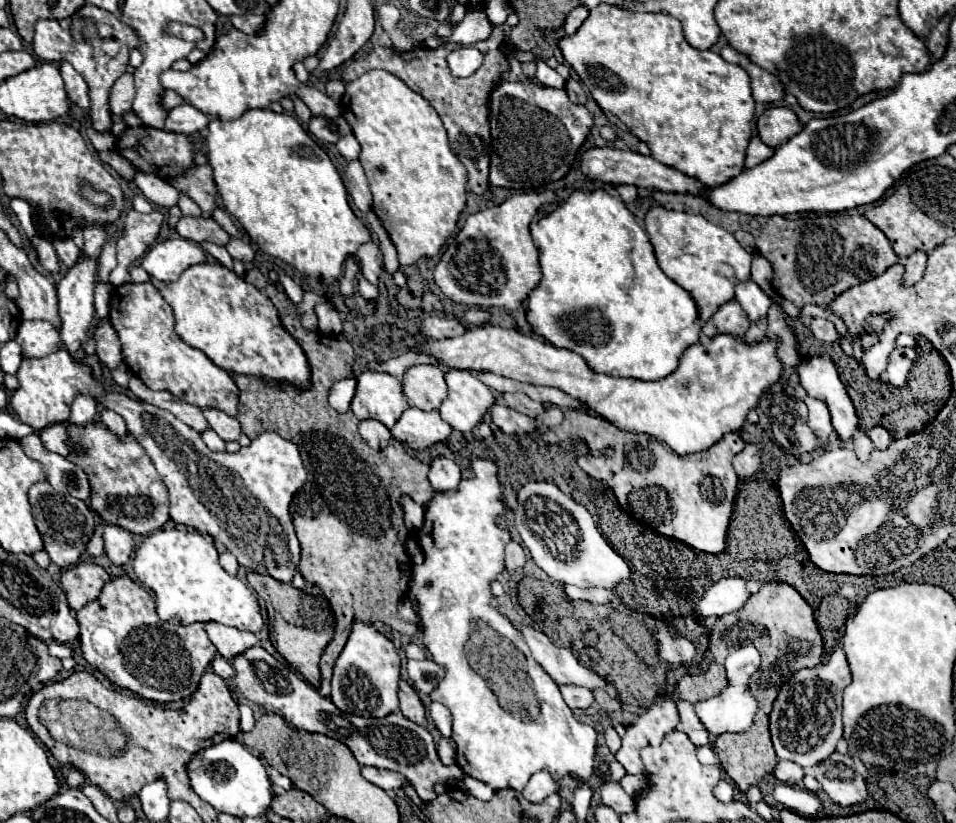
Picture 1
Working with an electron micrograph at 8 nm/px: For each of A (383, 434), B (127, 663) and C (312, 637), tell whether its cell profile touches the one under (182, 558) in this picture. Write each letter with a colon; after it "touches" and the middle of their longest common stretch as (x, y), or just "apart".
A: apart
B: touches (155, 608)
C: touches (253, 591)

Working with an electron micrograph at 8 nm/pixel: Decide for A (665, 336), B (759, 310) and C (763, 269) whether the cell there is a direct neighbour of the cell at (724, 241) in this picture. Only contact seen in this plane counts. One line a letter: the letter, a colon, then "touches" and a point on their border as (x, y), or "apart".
A: touches (668, 276)
B: touches (736, 285)
C: touches (750, 265)

